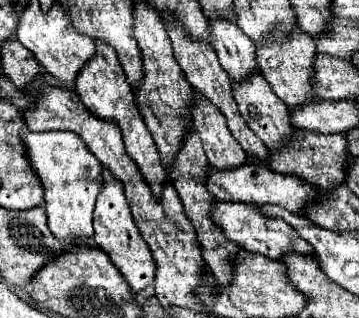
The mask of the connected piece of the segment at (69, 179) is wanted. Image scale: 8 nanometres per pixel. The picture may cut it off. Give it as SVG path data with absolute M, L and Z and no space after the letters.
M26 131L22 141L28 149L28 159L36 175L44 185L44 207L48 215L48 227L54 237L64 247L74 247L84 243L88 237L94 237L92 213L96 197L102 189L102 163L88 151L88 145L74 133L52 131L52 133L32 133Z

